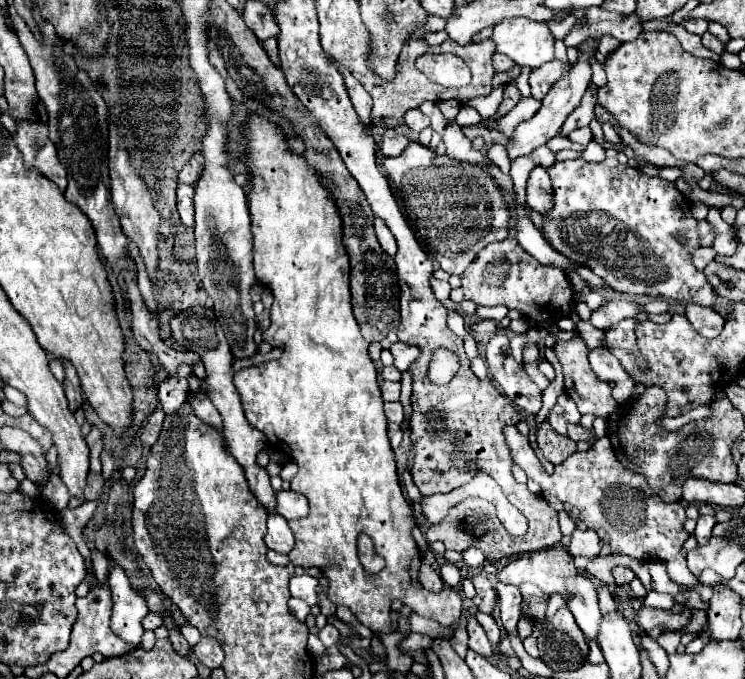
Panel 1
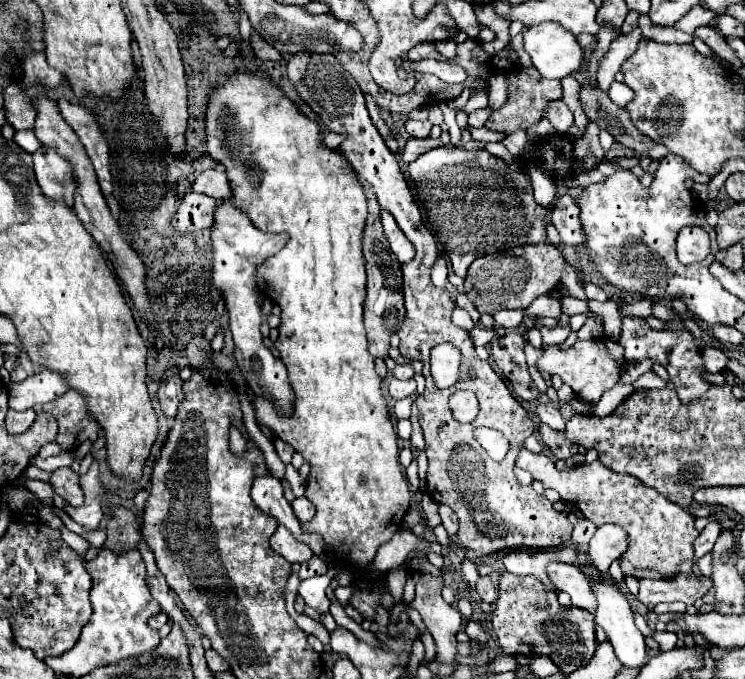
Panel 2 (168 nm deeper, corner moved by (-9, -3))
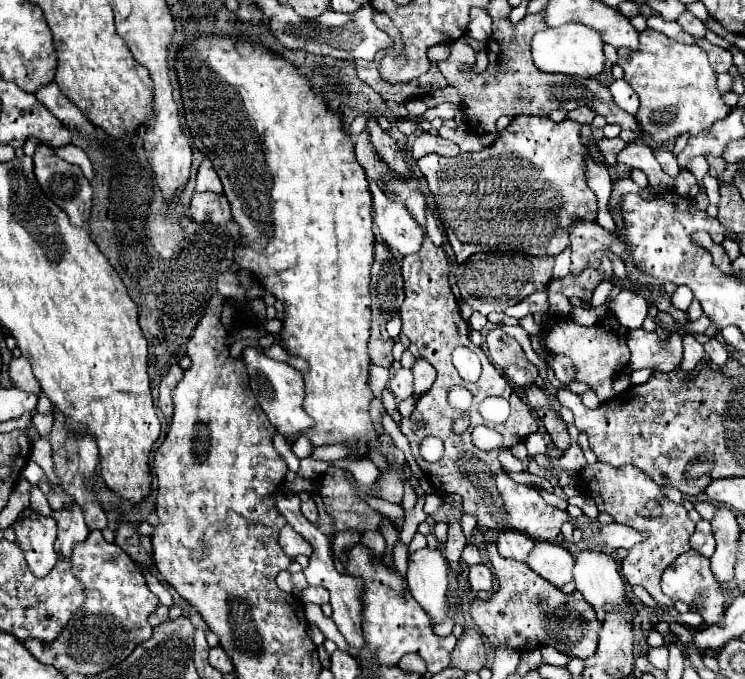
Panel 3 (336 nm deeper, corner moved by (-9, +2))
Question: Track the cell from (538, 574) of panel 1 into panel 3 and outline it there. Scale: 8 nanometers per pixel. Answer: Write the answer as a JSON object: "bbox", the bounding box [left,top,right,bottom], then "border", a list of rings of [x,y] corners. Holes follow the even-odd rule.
{"bbox":[497,531,533,561],"border":[[[505,531],[497,539],[497,549],[501,557],[505,559],[515,559],[515,561],[525,561],[533,549],[533,539],[529,539],[523,533],[515,531]]]}

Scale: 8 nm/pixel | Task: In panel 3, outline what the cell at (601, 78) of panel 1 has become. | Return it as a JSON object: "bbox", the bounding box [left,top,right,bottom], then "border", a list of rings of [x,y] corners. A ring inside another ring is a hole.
{"bbox":[609,79,639,115],"border":[[[615,79],[615,81],[609,85],[609,89],[611,89],[611,93],[613,93],[615,103],[617,103],[623,111],[627,111],[627,113],[631,113],[631,115],[637,113],[637,109],[639,109],[639,97],[635,95],[633,87],[631,87],[625,79]]]}

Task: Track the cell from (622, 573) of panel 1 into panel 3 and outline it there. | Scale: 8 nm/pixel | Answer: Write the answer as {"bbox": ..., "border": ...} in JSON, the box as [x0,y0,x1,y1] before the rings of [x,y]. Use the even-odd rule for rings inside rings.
{"bbox":[661,551,725,623],"border":[[[687,551],[679,555],[679,559],[675,559],[675,563],[661,577],[661,591],[675,601],[683,601],[687,605],[699,607],[699,613],[705,617],[707,623],[719,623],[721,613],[725,609],[723,589],[719,587],[719,583],[715,589],[715,577],[709,569],[709,559],[699,555],[697,551]]]}

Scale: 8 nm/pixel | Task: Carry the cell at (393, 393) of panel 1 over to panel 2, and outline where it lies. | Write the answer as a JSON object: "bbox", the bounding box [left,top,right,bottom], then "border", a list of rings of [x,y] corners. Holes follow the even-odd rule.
{"bbox":[387,378,415,400],"border":[[[391,378],[389,380],[389,386],[387,386],[387,390],[389,390],[389,396],[393,398],[393,400],[401,400],[401,398],[407,398],[407,396],[411,396],[413,392],[415,392],[415,380],[411,378],[411,380],[399,380],[399,378]]]}

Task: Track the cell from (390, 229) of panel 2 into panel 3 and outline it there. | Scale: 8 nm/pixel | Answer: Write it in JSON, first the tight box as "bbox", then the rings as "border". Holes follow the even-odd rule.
{"bbox":[369,183,423,255],"border":[[[369,183],[373,195],[373,211],[375,211],[375,225],[383,237],[383,241],[397,253],[411,255],[419,251],[423,241],[423,231],[419,225],[407,215],[407,209],[399,201],[387,199],[377,183]]]}

